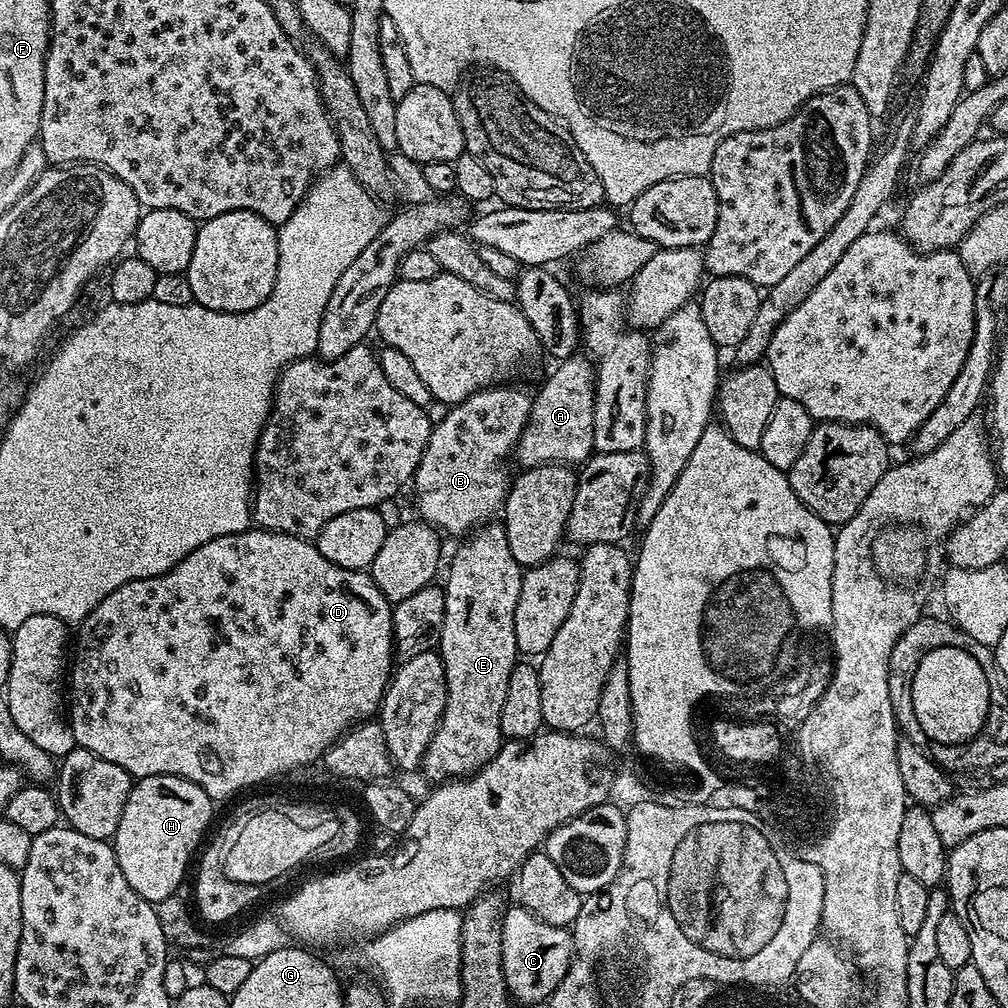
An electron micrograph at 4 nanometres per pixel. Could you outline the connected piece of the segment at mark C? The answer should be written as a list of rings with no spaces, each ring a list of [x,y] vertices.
[[[509,907],[502,922],[502,970],[509,997],[520,1004],[543,1005],[566,978],[572,964],[572,933],[568,928],[550,926],[522,907]]]

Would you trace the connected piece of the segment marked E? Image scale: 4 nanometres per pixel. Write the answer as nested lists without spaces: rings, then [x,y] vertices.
[[[485,522],[467,538],[461,539],[459,544],[460,549],[453,554],[452,561],[449,564],[447,561],[446,572],[448,568],[448,577],[442,580],[442,587],[444,589],[444,621],[442,622],[442,634],[440,635],[438,651],[446,670],[446,706],[444,707],[440,724],[436,727],[434,738],[426,750],[422,765],[422,773],[424,772],[425,778],[432,780],[431,782],[447,782],[453,778],[467,778],[482,766],[486,766],[486,762],[490,762],[490,758],[494,758],[497,752],[499,752],[502,743],[500,734],[502,702],[506,702],[506,686],[510,683],[510,670],[514,670],[514,666],[518,662],[516,639],[514,638],[514,610],[518,602],[518,594],[522,590],[524,572],[520,563],[514,558],[514,554],[510,554],[510,546],[506,542],[506,530],[503,523]]]

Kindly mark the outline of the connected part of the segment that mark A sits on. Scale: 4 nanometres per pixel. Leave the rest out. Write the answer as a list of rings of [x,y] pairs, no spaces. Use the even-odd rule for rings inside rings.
[[[575,354],[559,361],[557,368],[545,378],[544,385],[535,389],[530,418],[514,453],[521,469],[536,468],[539,464],[580,466],[593,455],[596,365],[584,356]]]

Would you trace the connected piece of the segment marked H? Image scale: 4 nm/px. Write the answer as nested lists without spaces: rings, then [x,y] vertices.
[[[142,776],[133,783],[130,798],[126,798],[126,810],[122,810],[122,822],[118,822],[114,847],[118,866],[122,866],[122,874],[126,874],[126,882],[130,882],[137,894],[153,906],[162,898],[170,898],[181,891],[180,883],[188,872],[188,863],[191,860],[193,863],[205,839],[204,831],[212,820],[212,808],[214,801],[193,780],[181,776]]]

